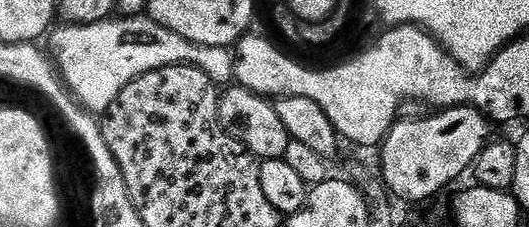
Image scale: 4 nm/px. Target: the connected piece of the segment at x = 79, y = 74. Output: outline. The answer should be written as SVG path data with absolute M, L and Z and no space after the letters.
M115 17L107 19L104 23L88 25L87 27L75 27L73 25L62 25L62 28L60 27L49 36L49 39L51 38L49 50L52 52L53 62L73 96L85 110L91 113L105 113L112 105L112 101L116 101L118 94L129 83L136 81L144 73L152 73L156 69L168 65L187 63L193 67L199 67L201 71L208 73L208 77L212 77L214 83L219 85L229 84L235 78L235 52L231 48L196 45L192 41L164 29L149 17L137 19Z

